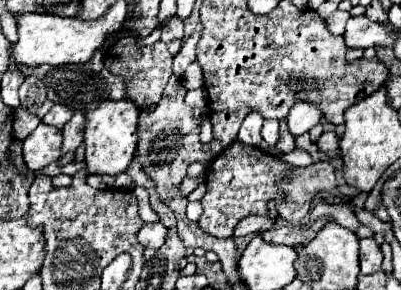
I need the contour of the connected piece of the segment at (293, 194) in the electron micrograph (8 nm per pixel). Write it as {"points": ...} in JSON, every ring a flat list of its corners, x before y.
{"points":[[237,141,231,147,223,149,223,153,217,155,213,163,207,167,207,193,201,199,203,215,199,217,197,225,207,235,213,235,217,239,233,237,233,229,243,217,265,215,269,211,269,199,277,201,279,217,291,221,293,225,299,225,311,209,311,199,321,191,331,191,333,195,341,197,341,193,337,191,331,163,319,161,301,169,285,161,279,161,257,147]]}

